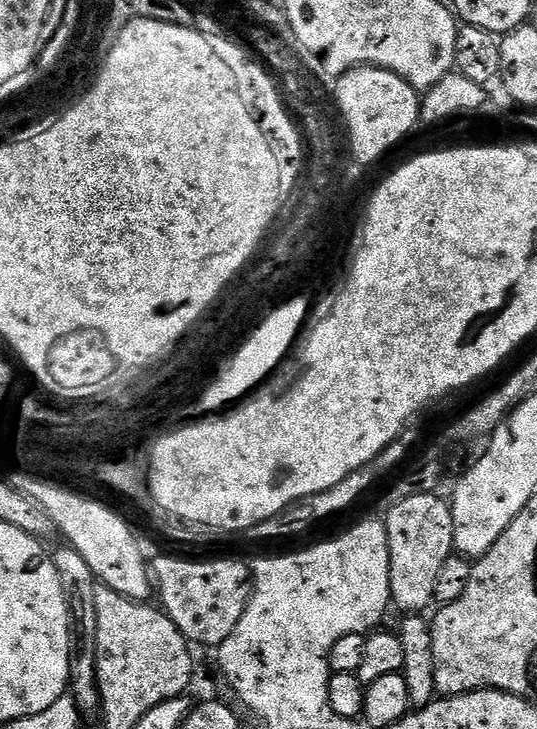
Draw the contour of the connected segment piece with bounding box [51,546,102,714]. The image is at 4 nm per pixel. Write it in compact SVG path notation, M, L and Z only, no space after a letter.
M63 546L51 553L54 566L58 570L58 582L62 582L62 590L66 594L68 615L72 617L72 649L70 650L71 695L76 698L76 705L81 713L99 713L100 688L96 684L96 611L94 610L94 594L98 587L96 575L90 570L86 558L78 554L71 546Z

